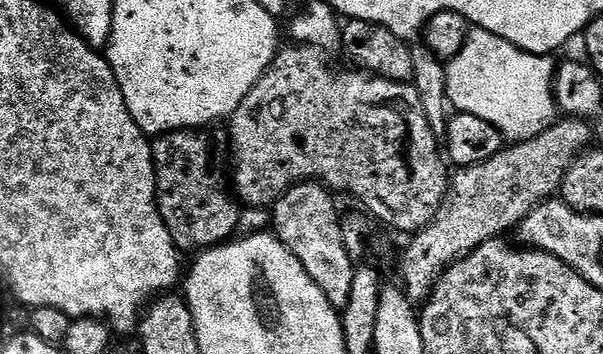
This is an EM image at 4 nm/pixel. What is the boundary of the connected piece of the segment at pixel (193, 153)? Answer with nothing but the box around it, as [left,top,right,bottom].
[152,128,242,256]

